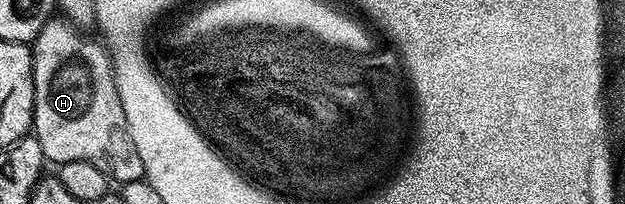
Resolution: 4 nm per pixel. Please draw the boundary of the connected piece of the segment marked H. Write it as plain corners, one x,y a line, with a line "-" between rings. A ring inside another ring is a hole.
53,16
30,43
34,84
34,137
38,144
42,144
42,152
49,163
86,160
86,164
94,164
94,168
98,168
98,172
105,174
113,183
139,182
144,178
142,156
138,156
138,148
134,148
134,140
126,124
126,112
122,112
122,100
118,100
112,59
108,57
107,49
97,39
96,42
81,27
63,17

